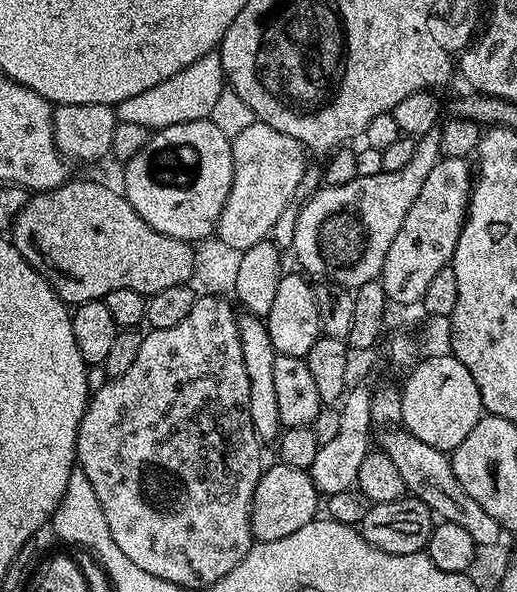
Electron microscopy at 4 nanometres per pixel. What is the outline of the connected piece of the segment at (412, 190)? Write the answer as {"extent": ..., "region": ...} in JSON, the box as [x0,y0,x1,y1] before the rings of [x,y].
{"extent":[292,133,440,291],"region":[[[425,133],[417,138],[411,161],[400,170],[380,172],[367,177],[358,176],[352,179],[352,183],[326,185],[315,189],[301,202],[296,219],[292,253],[293,256],[298,256],[299,263],[303,265],[301,268],[311,278],[325,279],[351,291],[369,281],[379,280],[384,267],[384,255],[388,255],[388,247],[392,247],[392,239],[396,239],[396,231],[400,231],[400,223],[404,223],[404,215],[408,215],[412,203],[416,203],[416,195],[420,195],[420,187],[424,187],[424,179],[428,179],[428,171],[432,171],[432,167],[436,167],[440,159],[439,147],[438,133]]]}

